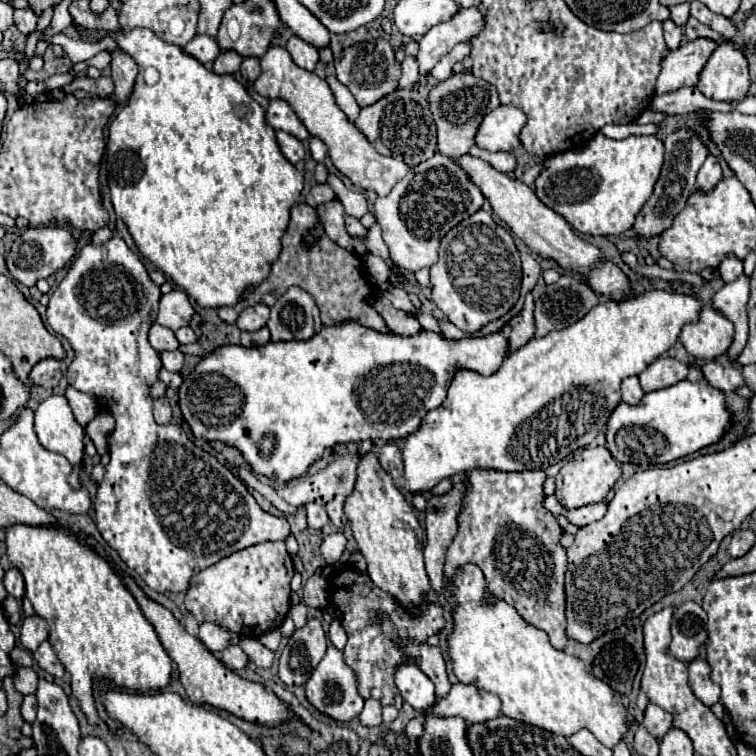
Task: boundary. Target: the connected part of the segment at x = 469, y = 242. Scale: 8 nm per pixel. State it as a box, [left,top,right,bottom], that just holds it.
[430,209,520,333]

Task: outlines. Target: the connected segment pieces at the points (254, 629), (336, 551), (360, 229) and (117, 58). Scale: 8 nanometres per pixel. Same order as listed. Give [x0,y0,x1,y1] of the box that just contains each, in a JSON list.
[[184,541,294,637],[320,531,346,565],[344,215,368,239],[112,51,138,105]]

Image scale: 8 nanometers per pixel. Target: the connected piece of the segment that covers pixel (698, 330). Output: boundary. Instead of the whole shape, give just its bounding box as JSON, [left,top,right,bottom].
[680,305,734,359]

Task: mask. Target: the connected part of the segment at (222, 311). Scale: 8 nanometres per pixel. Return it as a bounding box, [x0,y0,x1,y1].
[218,203,390,333]

